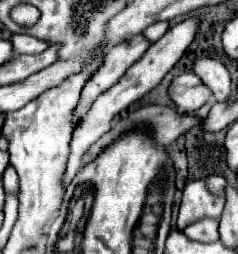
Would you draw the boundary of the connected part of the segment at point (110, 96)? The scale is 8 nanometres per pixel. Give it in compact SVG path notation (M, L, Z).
M191 17L191 19L185 19L181 23L177 23L175 27L171 27L159 41L155 41L151 45L151 49L147 49L147 53L135 63L131 65L125 75L113 85L109 87L105 93L101 93L101 97L97 97L93 101L93 105L89 107L89 113L85 113L85 117L81 119L81 123L75 127L75 133L73 133L73 139L69 143L69 157L67 157L67 167L65 167L65 183L69 183L69 179L75 177L75 173L81 169L83 165L83 157L85 153L89 151L89 145L97 143L109 129L111 129L111 119L125 111L131 103L139 101L145 93L149 93L155 85L161 83L161 79L169 73L169 69L181 59L181 55L185 53L185 49L189 47L189 43L193 41L195 37L195 31L197 31L197 25L199 25L199 19L197 17Z

